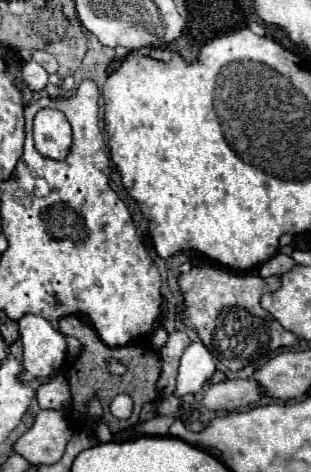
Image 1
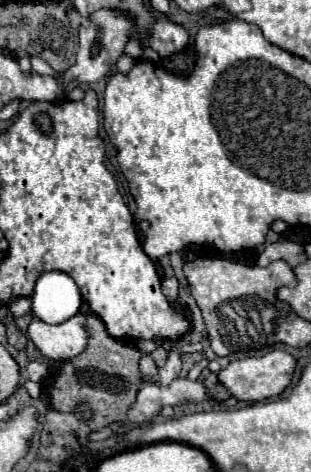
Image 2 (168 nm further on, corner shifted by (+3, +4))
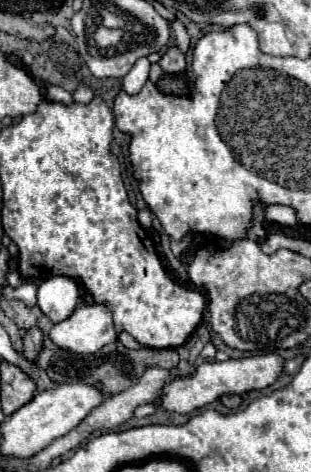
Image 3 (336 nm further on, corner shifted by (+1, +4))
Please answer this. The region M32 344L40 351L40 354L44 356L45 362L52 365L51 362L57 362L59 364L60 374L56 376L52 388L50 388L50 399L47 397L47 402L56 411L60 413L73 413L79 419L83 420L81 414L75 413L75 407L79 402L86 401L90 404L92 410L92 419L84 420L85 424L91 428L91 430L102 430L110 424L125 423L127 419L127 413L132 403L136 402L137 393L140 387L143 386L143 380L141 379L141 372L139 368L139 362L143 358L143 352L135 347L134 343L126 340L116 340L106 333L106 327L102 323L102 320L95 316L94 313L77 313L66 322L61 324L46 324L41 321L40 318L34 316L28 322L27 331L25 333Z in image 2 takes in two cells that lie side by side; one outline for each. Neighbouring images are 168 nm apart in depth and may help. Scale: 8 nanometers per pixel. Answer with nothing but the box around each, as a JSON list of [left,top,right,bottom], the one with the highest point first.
[[47,313,143,430],[25,313,89,365]]

